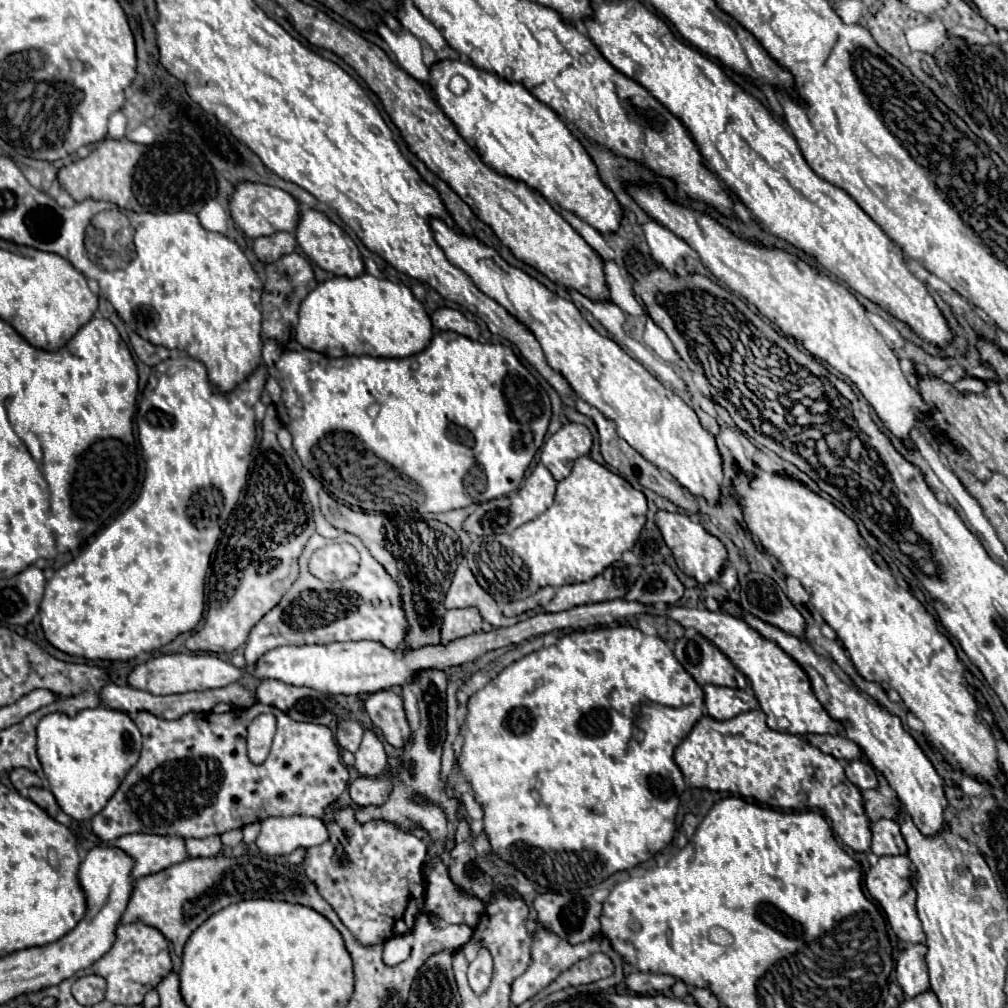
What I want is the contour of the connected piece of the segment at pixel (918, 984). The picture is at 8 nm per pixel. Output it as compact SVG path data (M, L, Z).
M916 944L904 950L896 962L896 980L908 998L930 990L926 968L926 946Z

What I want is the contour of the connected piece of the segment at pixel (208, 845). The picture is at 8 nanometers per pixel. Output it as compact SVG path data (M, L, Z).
M206 836L206 838L188 838L186 840L186 850L188 856L196 858L196 856L216 856L222 850L222 842L220 836Z

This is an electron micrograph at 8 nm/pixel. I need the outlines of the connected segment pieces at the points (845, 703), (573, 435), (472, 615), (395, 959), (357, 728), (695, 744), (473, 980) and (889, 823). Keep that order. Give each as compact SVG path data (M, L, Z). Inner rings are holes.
M750 614L744 620L762 636L774 640L806 670L818 700L824 704L824 708L830 712L834 720L842 720L842 724L846 724L846 736L854 740L870 758L872 766L886 776L890 788L898 794L916 828L926 836L936 836L938 832L946 830L948 824L944 820L944 812L948 808L948 798L944 794L944 780L936 772L932 762L926 758L922 748L916 744L916 740L902 728L902 722L896 716L888 714L880 704L870 702L850 684L842 682L830 660L818 656L810 644L798 644L794 636L786 636L786 632L778 632L778 628L770 628L770 624L762 624L762 620L754 620L754 616Z
M568 422L544 442L540 460L560 482L572 472L574 462L592 450L592 442L594 436L584 424Z
M460 608L460 610L446 610L442 618L442 642L456 640L460 636L468 636L472 632L482 630L482 616L478 608Z
M410 932L390 938L390 940L386 942L386 946L384 946L384 962L386 962L388 966L394 966L394 964L404 962L404 960L410 956L412 940L414 940L414 938L412 938Z
M342 720L338 724L338 732L336 732L336 742L340 748L356 752L362 740L362 726L356 720Z
M750 710L730 720L702 716L676 748L674 760L690 788L708 788L732 794L738 790L740 796L754 798L772 808L820 808L832 820L838 838L840 822L846 820L844 830L848 832L862 830L862 824L866 822L862 792L846 778L844 764L822 754L802 736L770 730L762 710Z
M480 948L476 960L468 968L468 982L470 988L480 996L488 990L492 982L492 956L486 948Z
M878 820L872 824L872 848L876 856L906 856L908 846L894 820Z

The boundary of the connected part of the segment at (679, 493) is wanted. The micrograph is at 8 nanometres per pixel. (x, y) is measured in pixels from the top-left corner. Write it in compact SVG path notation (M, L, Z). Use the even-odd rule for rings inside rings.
M578 398L578 400L576 400L576 410L582 412L582 414L586 414L586 416L590 416L590 418L596 422L596 428L598 428L598 434L600 434L600 450L602 450L602 456L604 456L606 464L610 464L622 478L626 478L628 482L638 482L640 486L658 492L660 496L672 500L674 504L678 504L678 506L682 506L682 508L686 508L686 510L696 510L696 502L692 500L692 496L684 494L682 486L680 486L676 480L672 480L668 474L664 474L664 472L658 470L654 464L650 464L648 460L644 460L626 440L622 440L622 438L616 434L616 430L614 430L614 426L610 424L610 420L606 420L596 408L592 408L590 404L586 404L584 400Z

